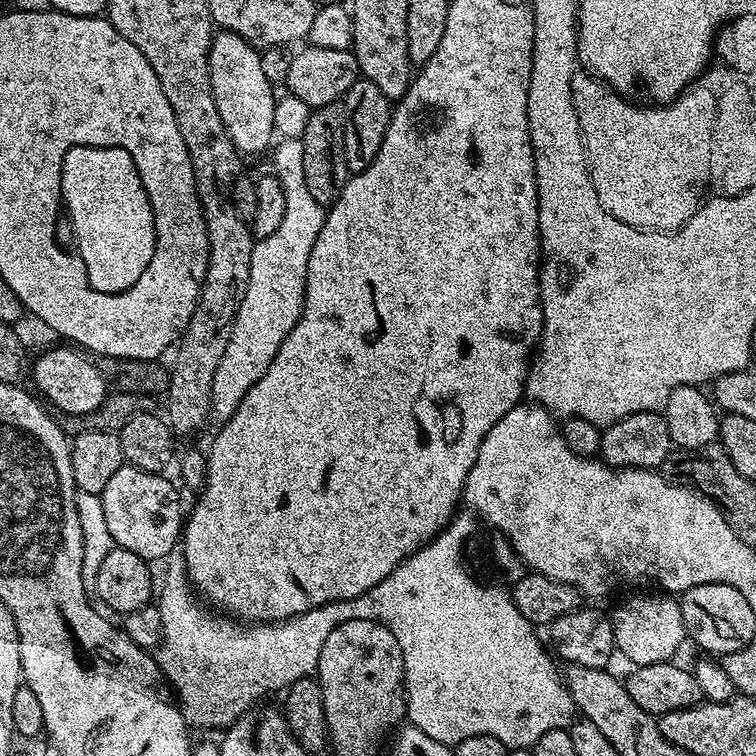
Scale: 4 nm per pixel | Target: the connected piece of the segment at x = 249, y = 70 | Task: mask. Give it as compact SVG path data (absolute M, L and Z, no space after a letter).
M220 30L213 35L212 44L208 48L208 69L214 106L218 106L224 129L236 151L241 154L260 152L269 143L268 148L274 140L277 99L274 86L266 82L266 74L262 71L260 52L238 34Z

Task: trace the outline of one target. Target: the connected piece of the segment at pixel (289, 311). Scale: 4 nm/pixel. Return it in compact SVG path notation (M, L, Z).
M281 139L273 150L271 171L284 188L286 214L270 238L257 240L252 246L250 286L246 286L246 298L242 298L238 306L234 326L230 330L230 342L226 342L226 354L222 354L222 362L218 362L218 370L214 374L212 416L220 422L229 420L234 410L238 410L250 386L254 386L254 382L270 370L270 362L274 362L274 354L278 354L282 342L286 342L286 334L294 330L304 309L310 250L314 250L314 242L318 242L318 230L322 230L326 215L325 205L314 202L306 187L300 140Z

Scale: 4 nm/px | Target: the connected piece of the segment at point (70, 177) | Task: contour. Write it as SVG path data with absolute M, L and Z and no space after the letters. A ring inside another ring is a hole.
M71 147L63 155L59 185L70 214L72 242L86 266L88 285L98 293L125 292L145 273L156 249L156 219L133 158L121 147Z

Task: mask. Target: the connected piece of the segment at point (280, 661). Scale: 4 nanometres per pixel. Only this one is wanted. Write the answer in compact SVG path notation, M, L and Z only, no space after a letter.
M468 510L461 511L459 514L453 516L446 527L441 530L429 544L423 544L418 551L407 556L390 574L386 574L386 578L382 578L382 582L378 582L378 586L374 586L366 594L358 594L358 598L326 603L322 606L318 606L314 610L306 610L300 616L292 616L288 620L260 622L257 624L247 624L216 613L201 599L198 599L197 593L192 587L191 581L188 579L184 549L181 545L177 545L164 562L164 567L166 567L164 582L161 590L160 587L158 590L158 607L163 622L161 632L162 637L168 640L168 644L164 644L164 652L156 648L154 655L156 657L156 665L164 671L164 679L170 682L175 695L178 697L178 707L180 711L184 713L185 720L188 721L193 729L217 728L217 730L223 730L227 728L228 725L234 723L239 716L245 715L251 709L249 708L251 704L254 703L259 696L264 696L267 692L276 692L279 688L280 691L286 690L295 680L301 680L302 677L312 676L318 666L318 654L322 654L322 645L326 642L326 638L330 638L330 630L342 626L342 622L346 622L347 620L376 620L379 624L386 625L390 630L390 634L394 634L394 638L402 650L402 662L404 663L403 699L406 701L407 723L413 728L422 730L422 734L434 738L434 742L442 742L449 746L455 746L461 744L463 740L471 736L493 736L494 738L498 738L498 742L502 742L504 747L509 750L518 748L531 749L532 745L538 742L538 738L542 738L542 734L546 734L555 728L567 729L569 725L573 723L574 717L577 715L576 704L572 701L567 686L562 679L561 669L559 667L556 669L557 661L550 655L546 644L546 649L544 649L543 642L536 637L537 629L530 621L522 616L518 610L518 606L514 606L512 593L507 587L495 588L492 584L479 584L479 582L468 573L468 568L464 565L464 539L475 530L475 523L477 524L477 521L474 519L473 513Z

